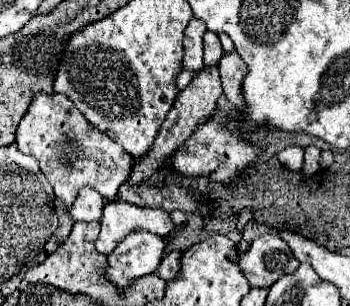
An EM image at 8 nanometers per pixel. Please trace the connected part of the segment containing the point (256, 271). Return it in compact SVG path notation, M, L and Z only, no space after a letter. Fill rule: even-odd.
M276 234L254 238L248 252L236 252L236 258L240 272L254 288L272 286L284 274L292 274L300 264Z

